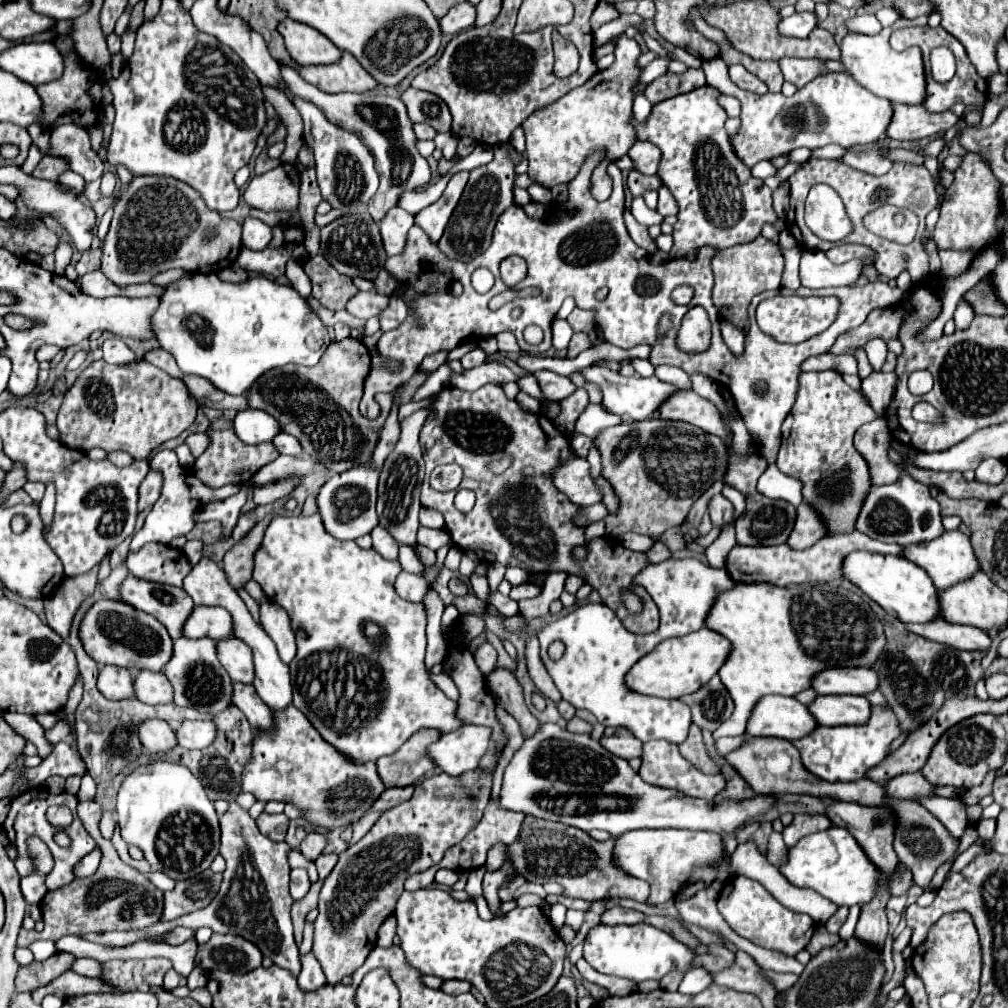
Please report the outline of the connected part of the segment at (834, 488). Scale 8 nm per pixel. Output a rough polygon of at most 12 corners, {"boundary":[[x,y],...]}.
{"boundary":[[839,372],[801,374],[777,468],[829,534],[871,488],[855,428],[879,414]]}

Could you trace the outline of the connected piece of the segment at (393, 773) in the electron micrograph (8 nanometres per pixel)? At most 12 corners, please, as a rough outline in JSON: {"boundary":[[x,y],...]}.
{"boundary":[[439,732],[411,736],[375,762],[385,788],[415,784],[433,768],[425,748]]}

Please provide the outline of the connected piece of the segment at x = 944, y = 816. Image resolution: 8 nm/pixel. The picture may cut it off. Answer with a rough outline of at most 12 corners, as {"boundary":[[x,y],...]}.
{"boundary":[[921,797],[919,802],[961,838],[969,820],[960,799]]}

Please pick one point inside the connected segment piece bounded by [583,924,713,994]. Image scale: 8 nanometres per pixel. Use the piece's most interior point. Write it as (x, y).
(641, 952)

